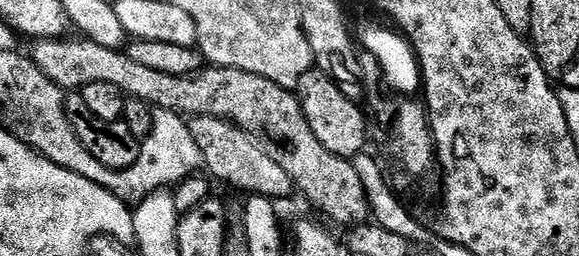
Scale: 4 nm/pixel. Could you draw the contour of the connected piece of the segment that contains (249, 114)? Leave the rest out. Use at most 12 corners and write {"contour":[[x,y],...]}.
{"contour":[[82,36],[31,57],[66,92],[126,98],[247,132],[317,210],[370,221],[352,161],[319,144],[296,93],[210,65],[167,76]]}

